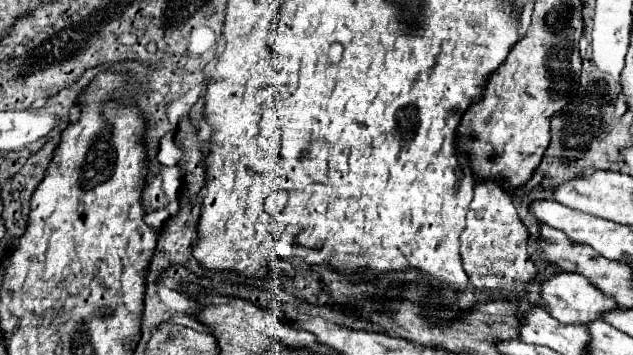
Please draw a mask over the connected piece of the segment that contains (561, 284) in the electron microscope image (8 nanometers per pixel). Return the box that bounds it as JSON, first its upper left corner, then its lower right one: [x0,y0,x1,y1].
[539,272,617,324]

